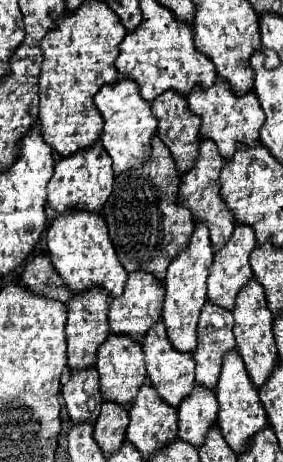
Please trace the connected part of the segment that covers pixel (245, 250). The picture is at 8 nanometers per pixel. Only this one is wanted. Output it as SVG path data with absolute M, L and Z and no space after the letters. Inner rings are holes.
M235 225L231 239L215 255L207 279L207 299L223 309L233 311L237 293L253 279L249 255L255 249L255 235L247 225Z

